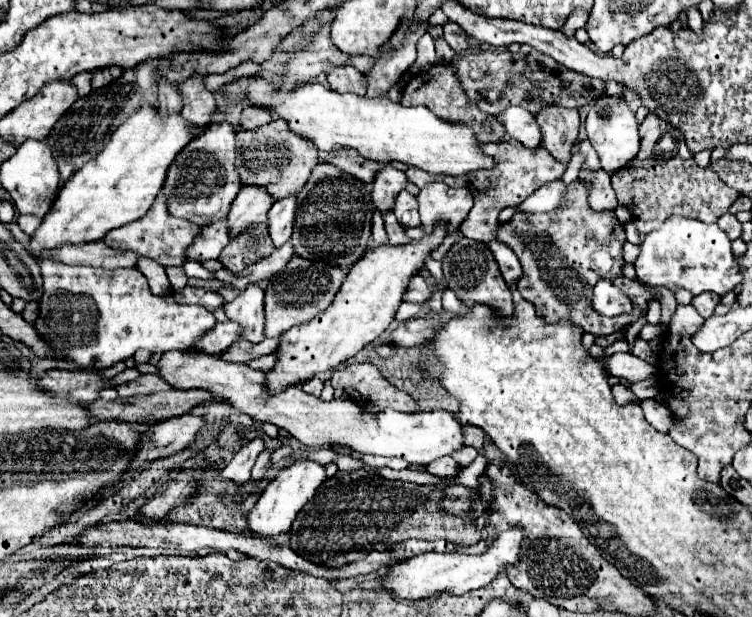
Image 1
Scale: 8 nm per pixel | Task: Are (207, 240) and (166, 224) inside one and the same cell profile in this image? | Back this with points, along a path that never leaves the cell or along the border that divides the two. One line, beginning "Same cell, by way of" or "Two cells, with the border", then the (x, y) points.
Two cells, with the border (187, 260), (186, 251), (194, 244), (194, 239), (196, 239), (196, 237), (200, 235), (200, 233), (202, 232), (202, 228)

